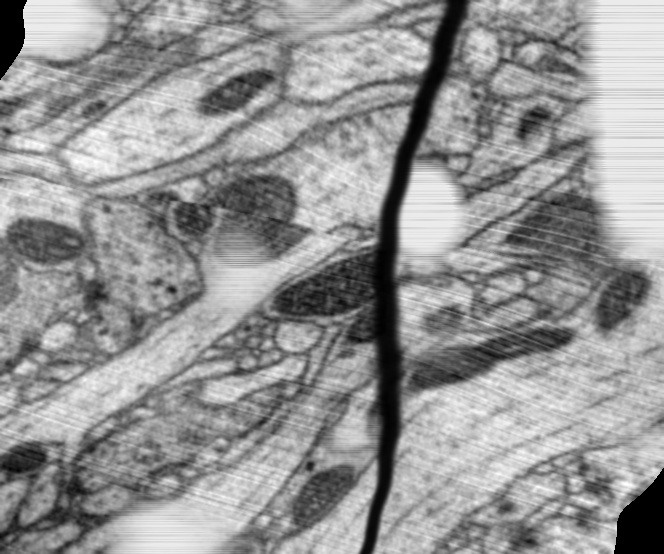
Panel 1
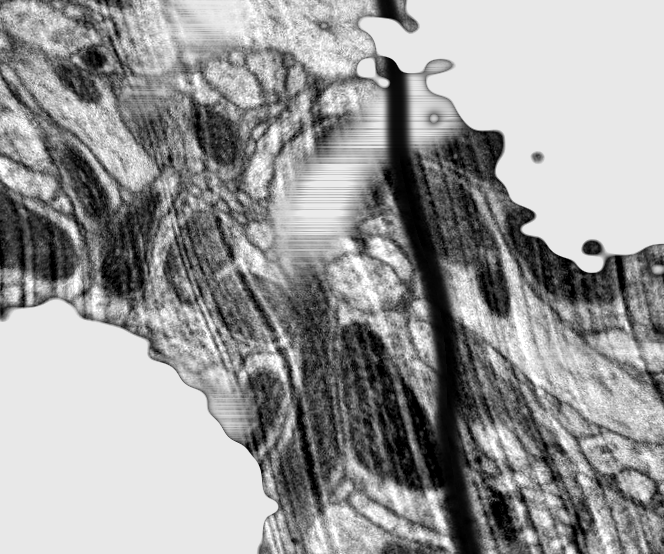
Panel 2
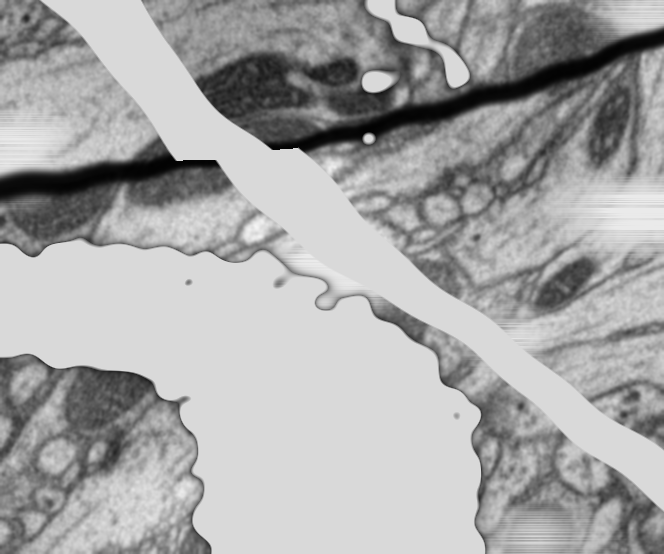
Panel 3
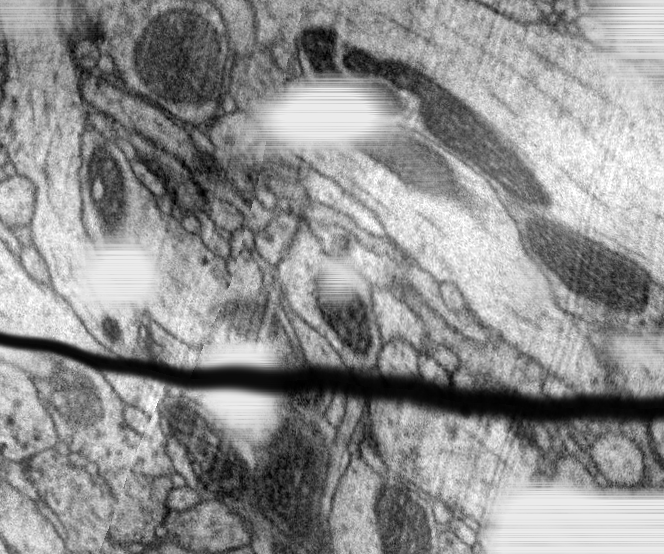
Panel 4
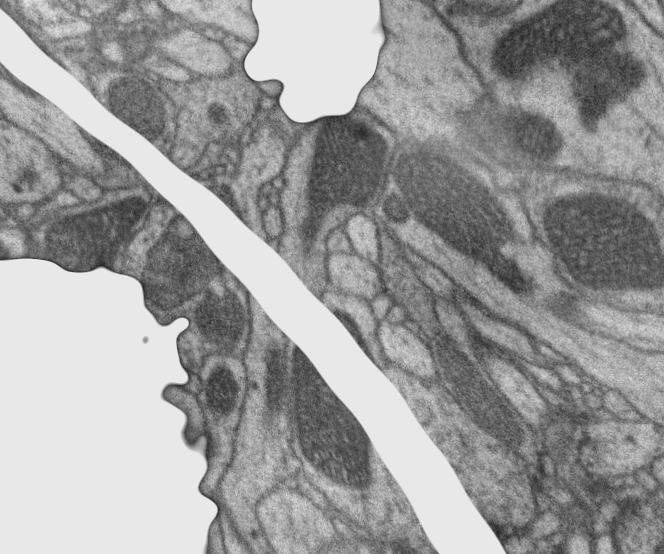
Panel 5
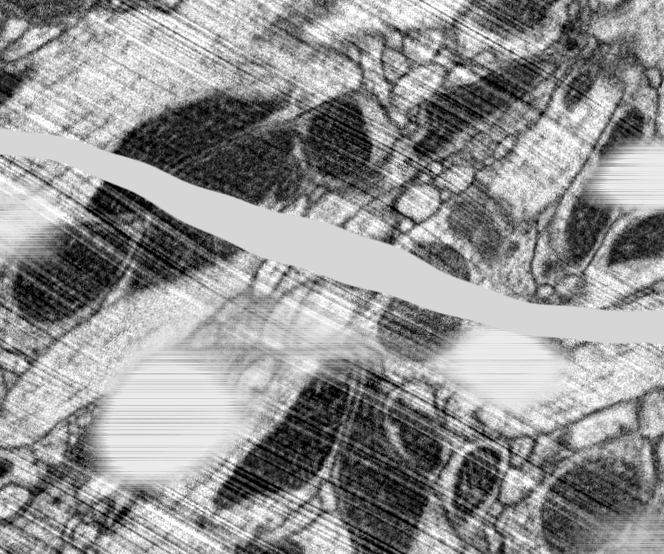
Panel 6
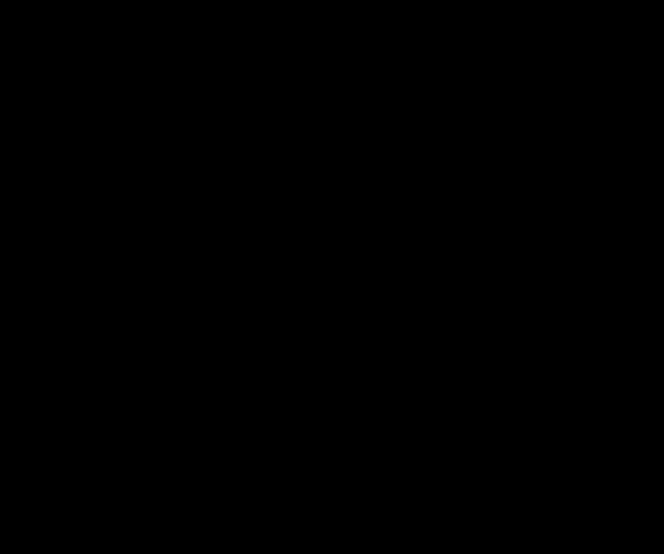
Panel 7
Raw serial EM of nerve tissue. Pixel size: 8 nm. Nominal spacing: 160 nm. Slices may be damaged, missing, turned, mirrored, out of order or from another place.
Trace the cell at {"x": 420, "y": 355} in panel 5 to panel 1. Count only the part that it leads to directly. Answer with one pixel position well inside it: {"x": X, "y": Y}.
{"x": 295, "y": 337}

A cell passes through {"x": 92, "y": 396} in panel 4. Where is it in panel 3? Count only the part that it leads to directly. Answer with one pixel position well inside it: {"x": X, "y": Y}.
{"x": 519, "y": 470}

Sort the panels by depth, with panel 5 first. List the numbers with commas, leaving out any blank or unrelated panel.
5, 2, 6, 3, 4, 1

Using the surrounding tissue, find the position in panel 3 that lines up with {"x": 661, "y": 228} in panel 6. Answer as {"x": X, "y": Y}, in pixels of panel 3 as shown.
{"x": 663, "y": 278}

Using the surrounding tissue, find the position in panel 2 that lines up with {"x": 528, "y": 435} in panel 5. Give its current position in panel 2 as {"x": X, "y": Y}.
{"x": 480, "y": 451}

